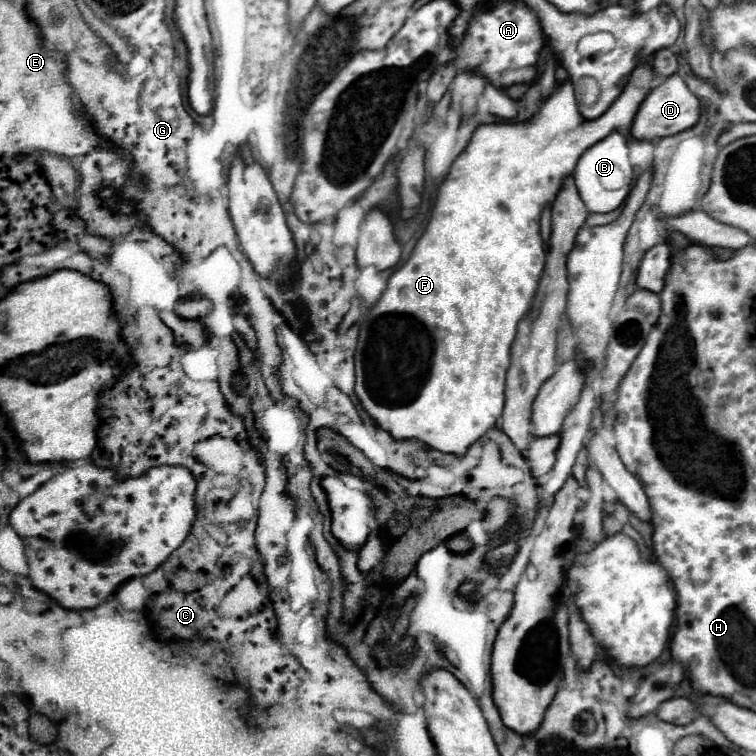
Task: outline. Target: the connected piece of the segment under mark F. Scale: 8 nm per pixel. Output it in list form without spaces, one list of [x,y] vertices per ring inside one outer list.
[[[648,63],[638,65],[622,95],[594,121],[586,121],[578,113],[572,83],[566,81],[554,89],[528,123],[480,125],[474,131],[470,145],[452,163],[446,181],[440,185],[432,219],[410,259],[390,275],[382,299],[368,311],[360,325],[354,355],[354,391],[380,429],[398,441],[418,439],[436,451],[462,457],[472,443],[498,423],[504,407],[510,347],[518,321],[532,305],[546,261],[538,229],[540,211],[554,201],[564,177],[574,171],[576,161],[590,145],[612,131],[630,131],[652,79],[652,67]]]

